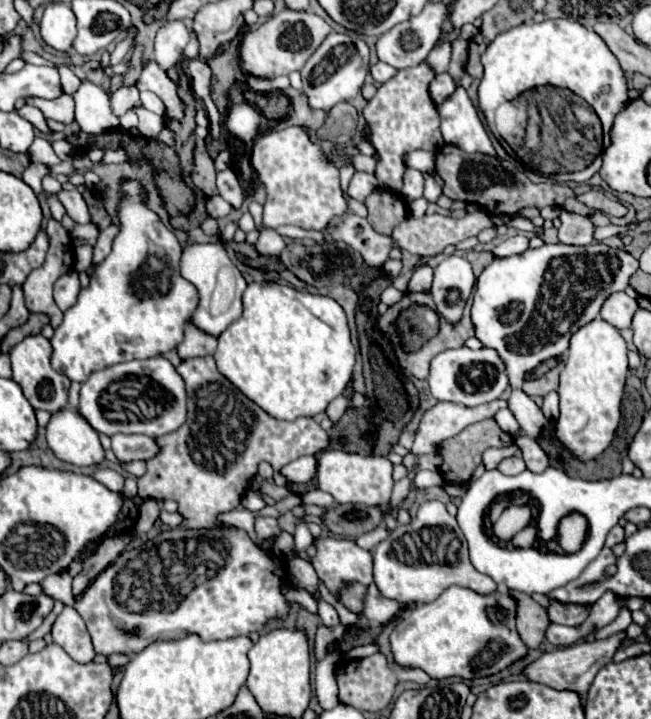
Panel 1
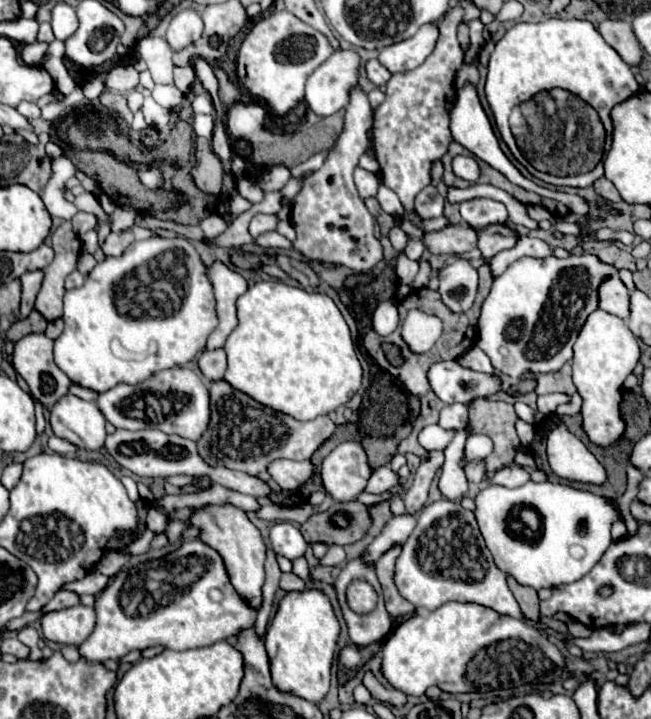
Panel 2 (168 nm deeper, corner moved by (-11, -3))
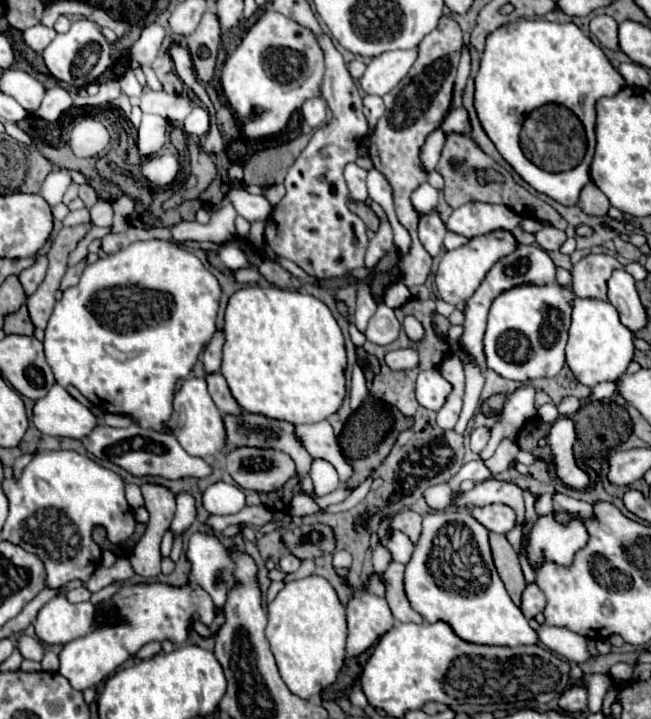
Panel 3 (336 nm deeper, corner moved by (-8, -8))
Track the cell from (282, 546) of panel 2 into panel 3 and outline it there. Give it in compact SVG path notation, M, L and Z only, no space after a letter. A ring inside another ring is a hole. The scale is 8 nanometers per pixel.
M286 552L286 554L280 558L280 568L282 568L286 574L290 574L290 572L296 572L296 570L300 568L300 558L296 558L294 554Z

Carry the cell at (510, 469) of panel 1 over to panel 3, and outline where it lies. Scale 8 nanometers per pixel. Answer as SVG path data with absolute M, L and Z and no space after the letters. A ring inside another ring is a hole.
M488 478L476 484L470 492L460 492L460 498L456 502L460 506L470 506L470 508L486 506L486 504L506 504L516 512L518 518L524 518L522 488L512 482L504 482L496 478Z

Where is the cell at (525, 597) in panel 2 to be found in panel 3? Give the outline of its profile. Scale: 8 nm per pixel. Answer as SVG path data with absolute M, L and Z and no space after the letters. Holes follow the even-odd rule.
M490 532L490 548L492 548L496 570L504 582L510 598L514 600L516 606L520 606L522 604L522 592L526 588L526 580L524 580L524 574L520 568L518 554L514 552L514 548L506 540L506 536L496 534L496 532Z

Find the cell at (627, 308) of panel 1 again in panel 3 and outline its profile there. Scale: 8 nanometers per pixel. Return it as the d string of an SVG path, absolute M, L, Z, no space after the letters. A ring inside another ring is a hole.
M608 254L584 256L572 268L572 290L578 298L608 300L608 278L622 264Z

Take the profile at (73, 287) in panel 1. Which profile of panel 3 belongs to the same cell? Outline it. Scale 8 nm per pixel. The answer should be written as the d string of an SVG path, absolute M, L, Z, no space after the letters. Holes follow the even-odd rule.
M72 266L72 268L68 268L66 274L64 274L64 278L62 278L60 290L68 290L68 288L76 286L78 280L80 280L80 274L82 274L82 266Z

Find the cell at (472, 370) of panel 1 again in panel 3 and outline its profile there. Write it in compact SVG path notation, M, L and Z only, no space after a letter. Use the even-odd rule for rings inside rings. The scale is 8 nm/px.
M424 370L416 378L416 398L420 406L428 410L440 410L446 402L446 398L452 394L452 384L436 370Z

